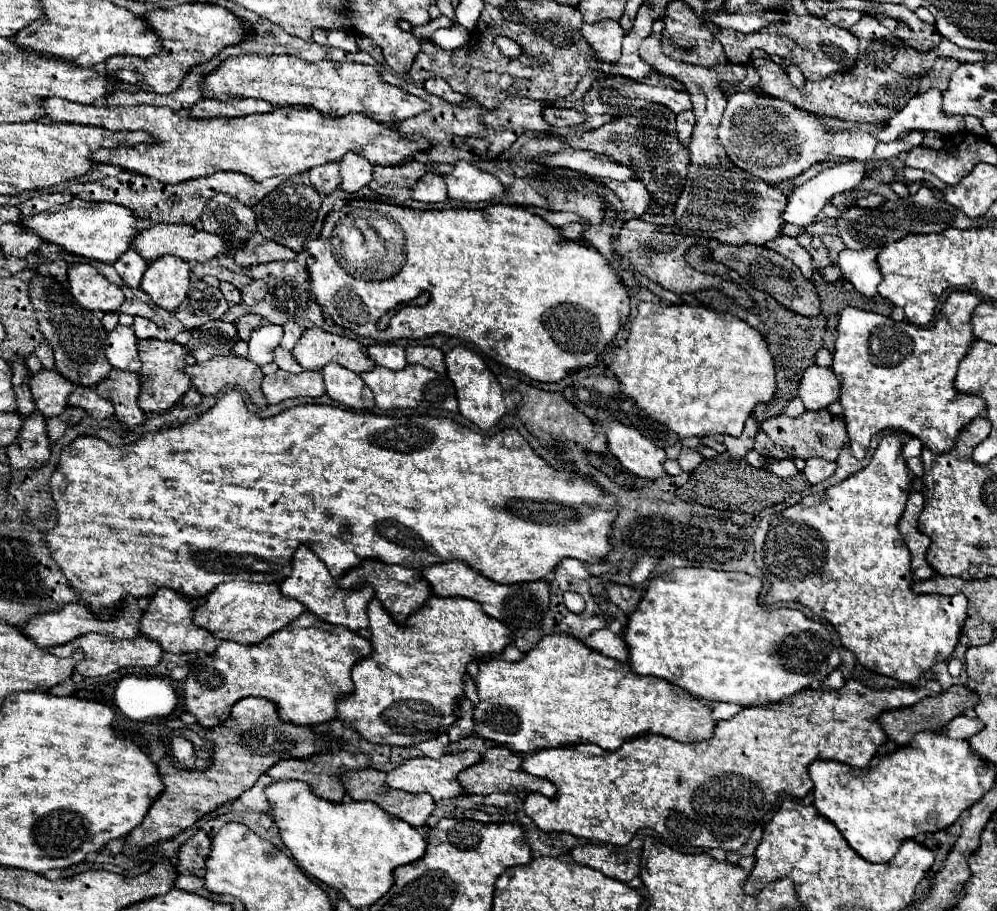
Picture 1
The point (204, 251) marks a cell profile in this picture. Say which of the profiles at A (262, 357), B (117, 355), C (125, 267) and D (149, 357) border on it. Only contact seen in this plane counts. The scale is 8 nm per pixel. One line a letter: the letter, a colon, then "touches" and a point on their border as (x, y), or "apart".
A: apart
B: apart
C: touches (140, 254)
D: apart

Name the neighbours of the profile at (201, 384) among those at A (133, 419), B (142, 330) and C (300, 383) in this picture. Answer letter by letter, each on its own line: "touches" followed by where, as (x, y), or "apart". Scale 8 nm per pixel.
A: apart
B: apart
C: touches (262, 391)

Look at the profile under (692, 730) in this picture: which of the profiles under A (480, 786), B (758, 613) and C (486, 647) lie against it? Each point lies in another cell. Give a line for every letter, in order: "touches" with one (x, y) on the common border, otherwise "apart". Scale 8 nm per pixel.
A: touches (510, 748)
B: touches (667, 681)
C: touches (488, 655)

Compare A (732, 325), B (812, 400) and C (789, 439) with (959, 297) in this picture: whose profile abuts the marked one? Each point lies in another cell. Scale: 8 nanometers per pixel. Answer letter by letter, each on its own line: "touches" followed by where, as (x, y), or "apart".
A: apart
B: touches (838, 380)
C: touches (845, 429)

